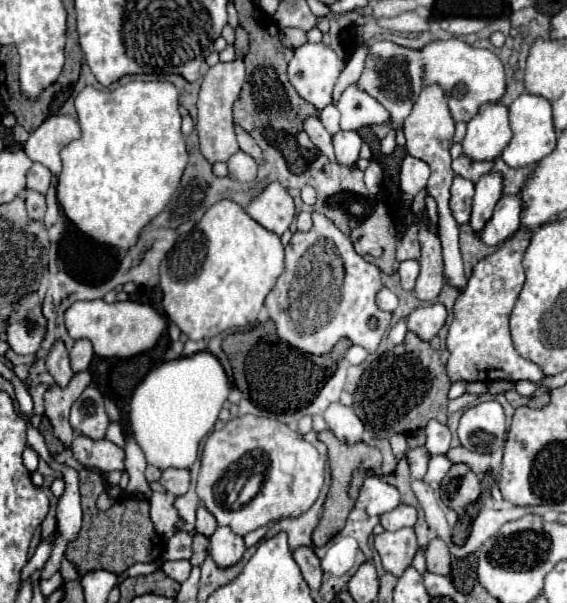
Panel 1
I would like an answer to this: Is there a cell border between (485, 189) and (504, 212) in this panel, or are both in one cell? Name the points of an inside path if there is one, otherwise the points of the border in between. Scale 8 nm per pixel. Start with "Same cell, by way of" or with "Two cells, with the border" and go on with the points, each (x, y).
Two cells, with the border (479, 235), (488, 223), (488, 220), (492, 218), (494, 208), (503, 195)

